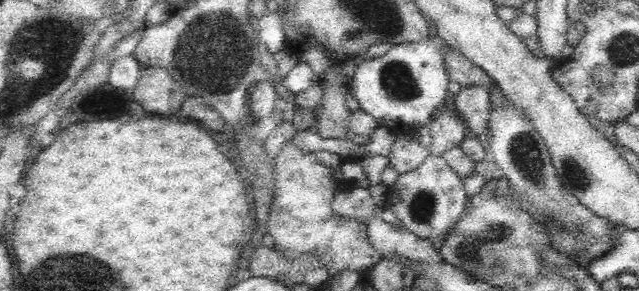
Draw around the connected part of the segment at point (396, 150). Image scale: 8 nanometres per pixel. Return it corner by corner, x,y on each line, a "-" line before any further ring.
413,134
396,136
388,160
397,170
398,175
417,169
429,157
429,152
422,147

